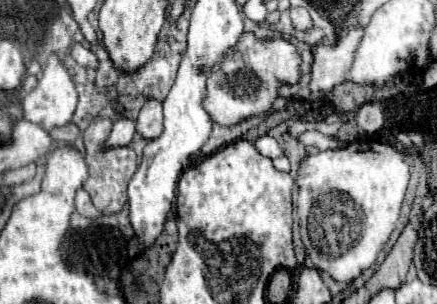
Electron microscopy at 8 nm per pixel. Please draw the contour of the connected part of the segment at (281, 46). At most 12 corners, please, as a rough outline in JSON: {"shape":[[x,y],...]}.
{"shape":[[244,33],[208,79],[218,125],[266,113],[280,83],[298,83],[286,39]]}

